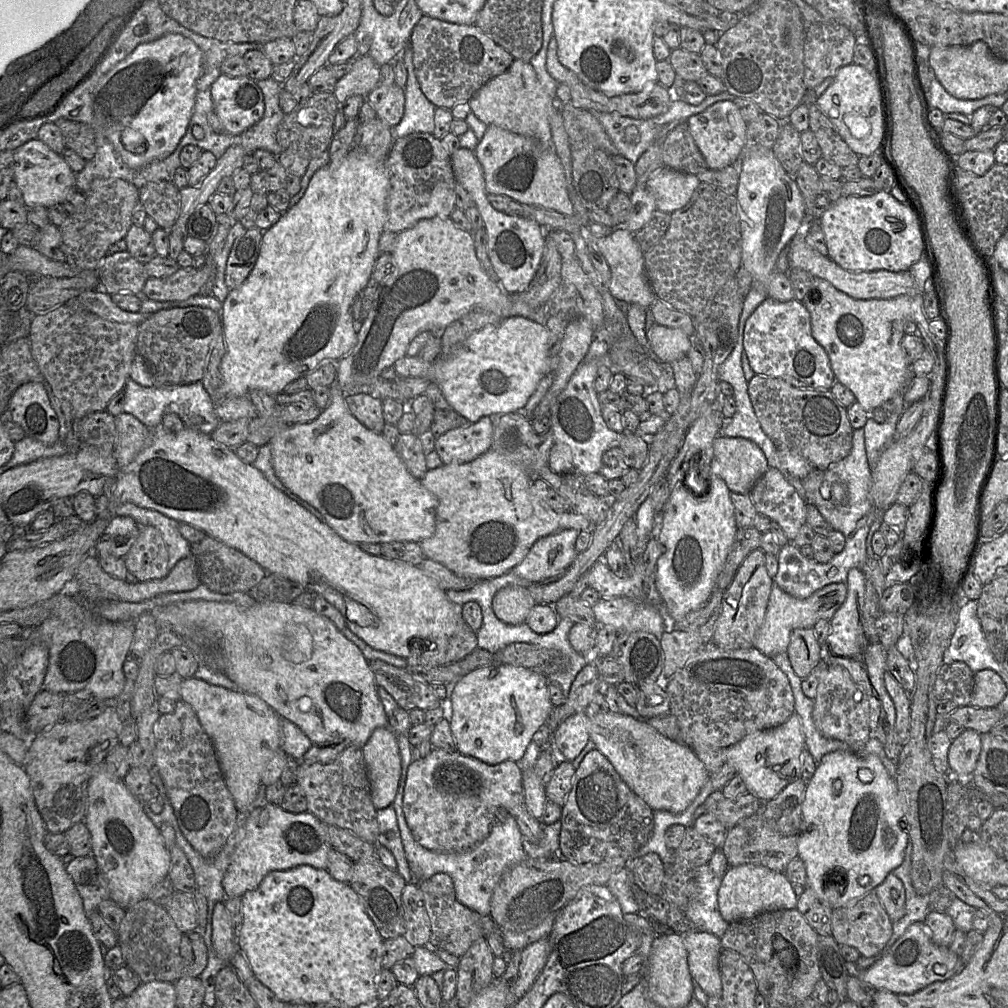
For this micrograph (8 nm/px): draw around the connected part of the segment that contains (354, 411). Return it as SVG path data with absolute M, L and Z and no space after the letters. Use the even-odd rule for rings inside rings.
M367 393L346 395L345 402L350 413L368 429L381 433L385 420L383 400Z

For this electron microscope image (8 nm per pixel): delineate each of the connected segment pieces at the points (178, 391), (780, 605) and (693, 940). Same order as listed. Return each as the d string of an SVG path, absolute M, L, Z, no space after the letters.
M127 379L123 392L123 411L136 417L149 429L162 425L162 418L167 412L177 414L186 427L206 434L211 434L220 423L215 413L215 405L201 380L189 384L144 387L132 379Z
M832 583L815 591L805 599L798 599L784 592L773 584L764 621L756 633L753 647L771 658L779 653L786 653L791 632L796 628L813 628L820 619L831 620L835 612L846 599L846 583Z
M707 932L679 933L683 935L688 955L688 967L694 984L699 985L708 997L721 997L722 983L719 970L719 956L722 951L721 939Z

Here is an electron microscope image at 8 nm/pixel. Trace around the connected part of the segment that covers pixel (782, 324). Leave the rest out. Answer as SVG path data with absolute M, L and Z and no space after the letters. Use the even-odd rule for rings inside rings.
M767 297L746 321L743 347L756 375L781 378L801 389L830 390L836 382L826 351L812 336L810 314L805 305L796 299L780 302Z

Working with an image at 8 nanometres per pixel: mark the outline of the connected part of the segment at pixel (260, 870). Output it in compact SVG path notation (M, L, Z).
M267 802L253 810L246 821L244 836L235 847L222 881L225 896L226 898L241 898L246 892L255 890L271 871L290 870L302 865L327 870L328 854L331 849L328 825L315 815L310 812L291 813L278 805Z

